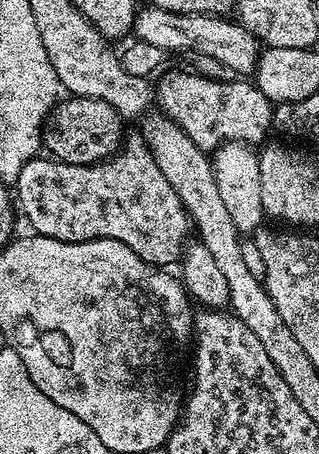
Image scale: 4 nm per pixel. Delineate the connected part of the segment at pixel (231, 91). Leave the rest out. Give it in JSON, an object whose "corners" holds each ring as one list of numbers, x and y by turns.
{"corners":[[169,71,158,83,155,83,155,103,156,106,161,106,158,108,168,115,177,126,185,130,187,137,194,145,206,153,213,153,226,143,261,145,266,142,265,134,273,127,274,104,252,82,233,81,237,83,227,83,228,81,224,78,205,78,196,73,183,71]]}

